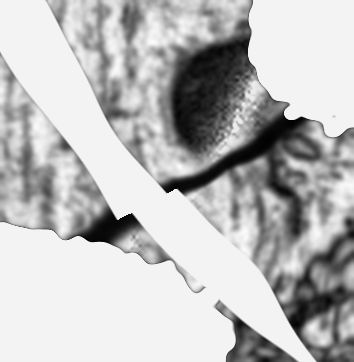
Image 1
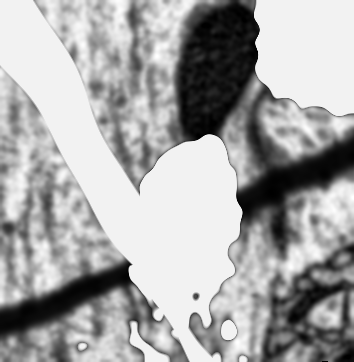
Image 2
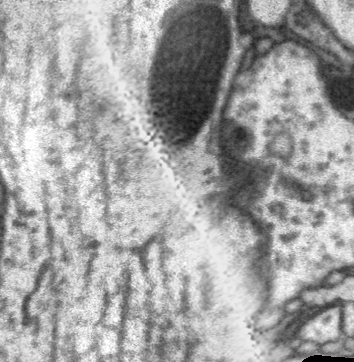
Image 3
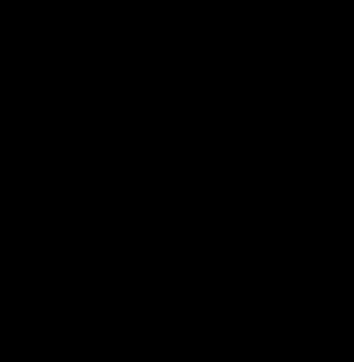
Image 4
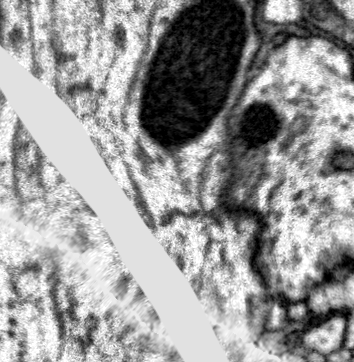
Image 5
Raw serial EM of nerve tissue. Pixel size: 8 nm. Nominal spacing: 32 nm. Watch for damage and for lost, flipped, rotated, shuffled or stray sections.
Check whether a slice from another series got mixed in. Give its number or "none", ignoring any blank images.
none

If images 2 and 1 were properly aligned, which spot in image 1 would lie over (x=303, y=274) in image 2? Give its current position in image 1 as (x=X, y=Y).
(x=303, y=276)

